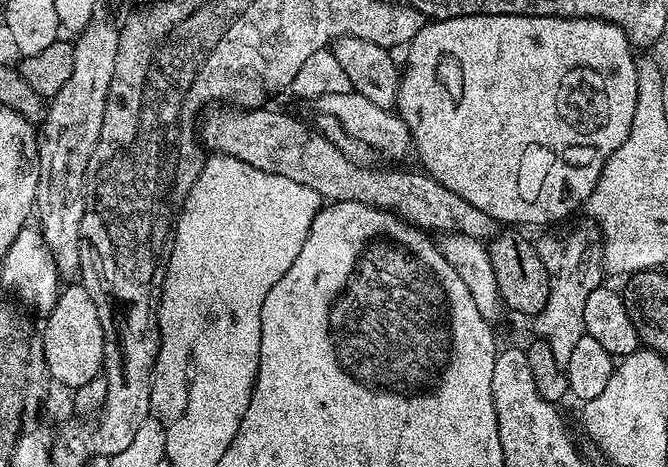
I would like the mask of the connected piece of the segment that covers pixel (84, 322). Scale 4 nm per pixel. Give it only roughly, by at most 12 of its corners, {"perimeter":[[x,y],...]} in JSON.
{"perimeter":[[83,283],[42,324],[48,375],[68,390],[101,375],[106,325]]}

